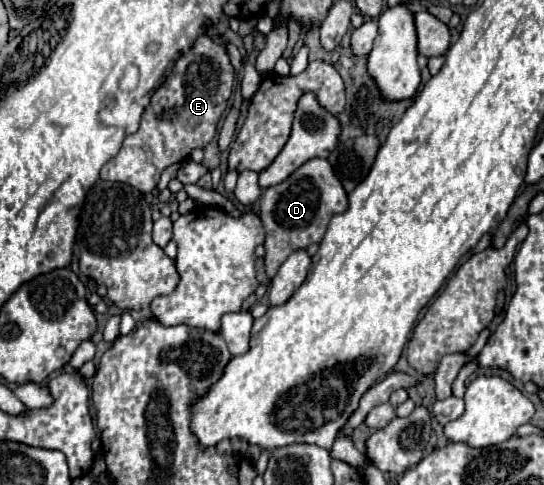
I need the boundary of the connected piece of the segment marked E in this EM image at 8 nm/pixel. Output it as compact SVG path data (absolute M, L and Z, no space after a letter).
M199 36L195 46L175 62L167 82L155 90L139 130L127 136L119 154L101 168L101 180L131 184L143 194L153 192L165 168L183 164L195 148L205 148L215 138L217 122L233 92L233 80L235 70L227 50L209 36Z

